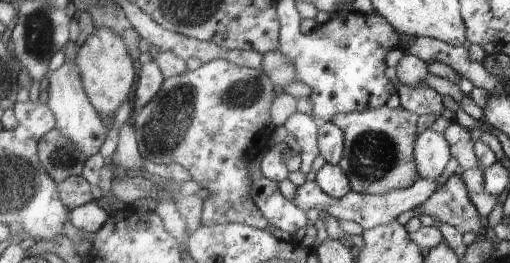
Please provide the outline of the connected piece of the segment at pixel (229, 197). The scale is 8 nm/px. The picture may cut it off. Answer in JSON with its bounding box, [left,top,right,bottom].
[131,59,277,230]

